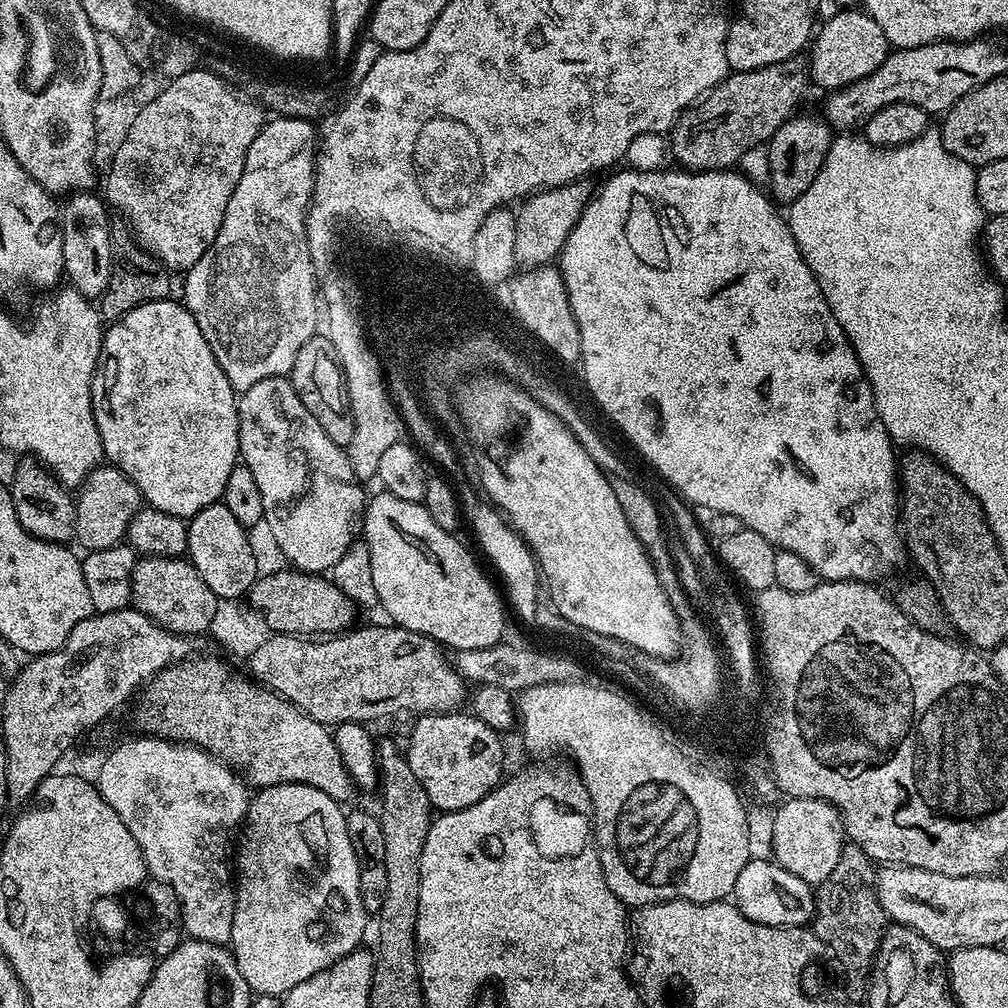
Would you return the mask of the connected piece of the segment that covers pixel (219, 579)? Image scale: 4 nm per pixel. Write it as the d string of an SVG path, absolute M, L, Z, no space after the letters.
M222 502L206 506L188 520L187 559L194 570L198 570L202 582L206 582L206 586L210 586L210 590L214 590L221 601L239 601L251 592L252 585L258 579L256 552L252 549L248 536L249 529L243 528L238 518L234 518L234 514L230 514Z

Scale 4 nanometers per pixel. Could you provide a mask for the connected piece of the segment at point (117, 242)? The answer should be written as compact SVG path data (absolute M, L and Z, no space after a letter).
M113 223L112 229L112 273L103 296L99 297L98 307L105 321L121 320L130 310L142 306L146 302L169 299L168 275L169 269L161 264L157 257L145 250L134 239L127 223Z

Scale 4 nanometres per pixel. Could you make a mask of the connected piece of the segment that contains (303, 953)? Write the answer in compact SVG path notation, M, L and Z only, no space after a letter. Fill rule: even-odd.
M275 784L251 797L234 856L236 909L230 951L256 996L283 998L300 982L314 978L363 945L368 912L360 889L362 865L350 842L345 809L340 808L341 801L308 784Z

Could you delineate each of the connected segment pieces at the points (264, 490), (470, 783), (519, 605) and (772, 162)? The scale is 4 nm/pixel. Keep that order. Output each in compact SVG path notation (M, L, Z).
M275 376L254 382L238 400L238 430L240 431L240 460L254 474L262 494L263 523L280 552L293 569L324 574L336 565L353 544L358 525L366 507L366 495L358 483L347 451L339 448L318 426L314 414L302 406L291 379Z
M463 711L446 712L443 714L424 714L412 728L412 737L406 743L406 755L410 762L410 770L418 782L422 782L422 790L430 798L433 809L441 813L457 812L463 808L474 806L501 783L500 775L504 772L504 744L501 733L495 732L486 722L479 720L477 716L465 714Z
M476 490L468 495L468 514L464 520L472 516L472 521L467 523L467 527L476 524L476 527L470 530L471 535L480 543L481 550L492 559L493 566L500 571L500 576L508 587L506 600L511 611L513 608L522 619L532 622L538 609L538 600L542 597L542 576L538 571L536 557L532 555L532 549L524 543L520 533L487 499L481 496L480 500L480 496L481 493Z
M793 115L791 119L778 126L777 132L766 144L766 149L768 149L768 184L772 187L770 196L773 201L779 202L781 205L784 203L784 206L792 205L799 196L806 194L806 190L810 190L810 182L814 182L814 178L818 178L818 174L822 170L822 162L826 162L826 154L834 139L833 129L829 128L827 120L819 115L816 115L817 117L800 115Z

